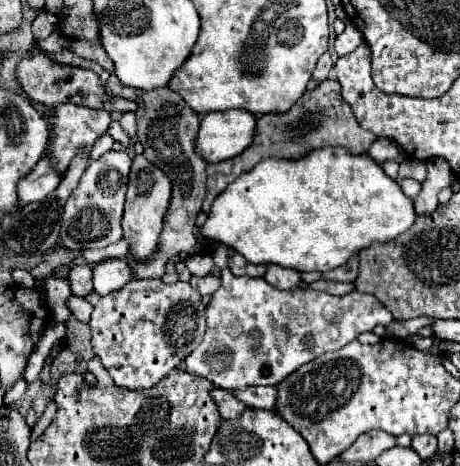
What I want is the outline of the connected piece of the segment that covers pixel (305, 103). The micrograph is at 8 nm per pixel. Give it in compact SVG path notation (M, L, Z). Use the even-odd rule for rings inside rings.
M323 81L315 89L309 89L303 93L303 97L287 111L287 113L267 113L257 121L257 133L255 141L243 151L243 155L235 155L227 161L207 165L207 195L203 199L203 211L209 213L211 203L215 201L217 195L225 191L225 187L235 181L241 173L251 171L257 161L267 159L267 157L285 157L285 159L299 159L307 151L319 149L323 145L343 145L351 153L365 153L369 145L377 137L363 129L351 107L341 99L341 85L337 81Z

